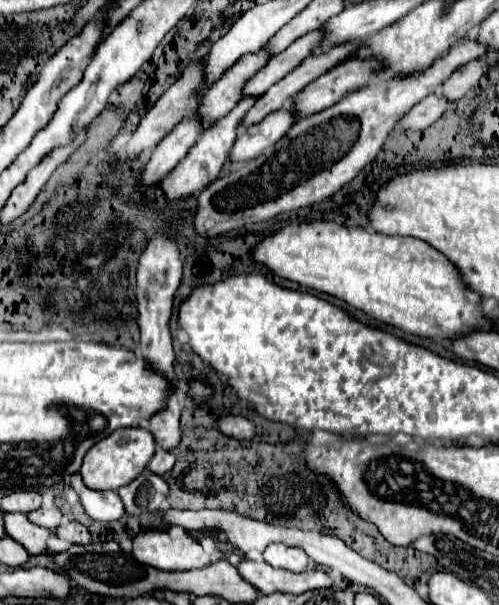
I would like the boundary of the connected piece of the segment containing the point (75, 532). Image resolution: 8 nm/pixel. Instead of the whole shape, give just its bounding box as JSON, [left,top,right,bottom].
[55,522,91,544]

